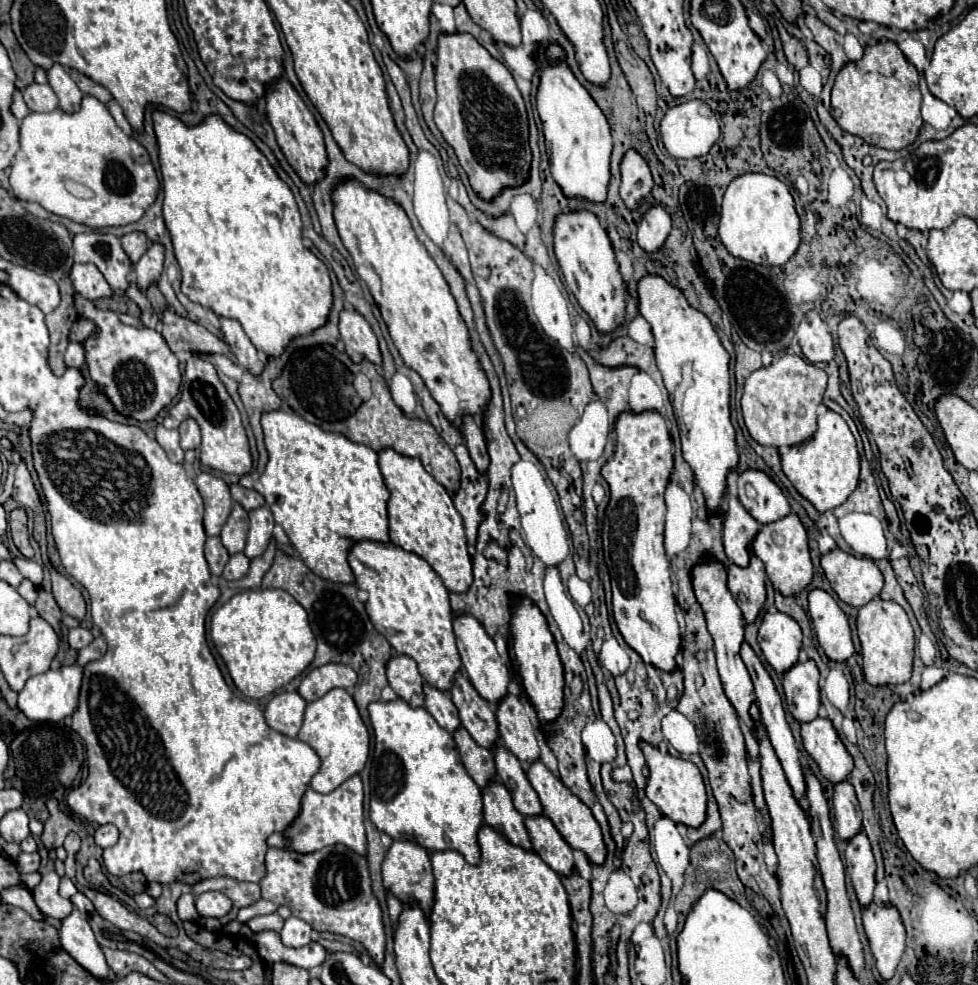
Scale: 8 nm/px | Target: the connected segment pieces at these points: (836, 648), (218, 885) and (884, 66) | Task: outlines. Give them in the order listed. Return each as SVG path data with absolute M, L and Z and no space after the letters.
M823 589L809 591L809 615L821 649L829 661L847 661L853 657L855 647L845 613L837 601Z
M211 877L211 879L201 879L199 883L193 885L193 893L201 895L205 891L223 891L235 907L247 907L261 899L261 889L257 883L245 883L237 881L233 877Z
M885 41L865 47L861 61L847 63L831 91L831 115L839 127L861 137L869 145L883 149L903 149L911 145L923 125L921 119L920 75L907 61L897 43Z

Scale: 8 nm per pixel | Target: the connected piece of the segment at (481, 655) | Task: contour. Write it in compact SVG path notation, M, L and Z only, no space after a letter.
M461 613L453 617L453 631L457 637L457 649L463 661L463 669L473 683L473 687L479 691L481 697L487 701L501 701L501 697L507 695L507 685L509 685L509 669L505 659L499 655L493 639L487 635L483 625L471 615L471 613Z

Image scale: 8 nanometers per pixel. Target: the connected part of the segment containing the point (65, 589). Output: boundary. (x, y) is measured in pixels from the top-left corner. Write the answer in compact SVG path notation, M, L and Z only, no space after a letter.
M45 561L49 573L51 573L51 583L53 583L53 597L57 601L57 605L61 607L63 613L75 617L75 619L83 619L85 617L85 599L81 595L81 591L61 573L57 573L47 561Z

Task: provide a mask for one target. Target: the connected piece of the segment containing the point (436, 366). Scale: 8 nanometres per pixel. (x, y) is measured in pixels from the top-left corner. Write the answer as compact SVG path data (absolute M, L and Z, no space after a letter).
M353 177L337 183L331 197L339 237L353 257L357 275L367 283L379 305L405 365L423 377L433 399L451 423L459 425L465 413L481 417L489 381L485 381L485 373L481 373L477 357L469 349L469 333L457 313L449 285L445 285L439 267L419 243L401 205L391 197L365 189Z

